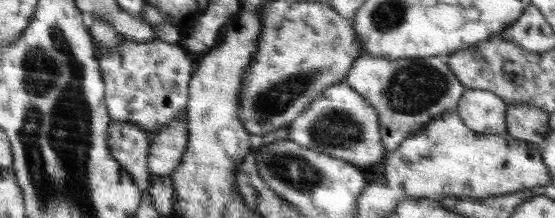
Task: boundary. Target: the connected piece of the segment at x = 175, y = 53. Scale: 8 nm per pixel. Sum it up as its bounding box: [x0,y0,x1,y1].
[102,40,192,137]

